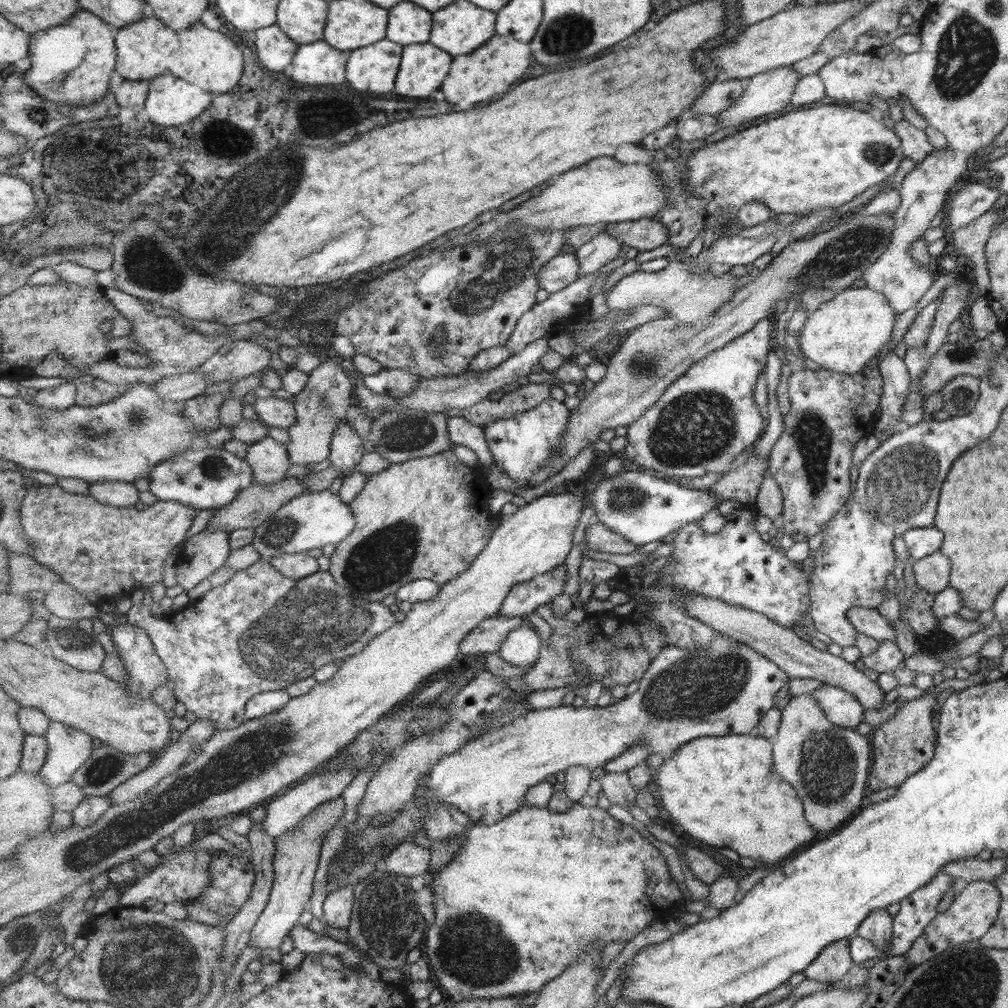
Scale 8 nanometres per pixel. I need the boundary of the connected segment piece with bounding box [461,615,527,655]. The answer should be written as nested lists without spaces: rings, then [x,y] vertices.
[[[497,615],[488,618],[480,626],[476,626],[476,630],[468,634],[468,638],[464,638],[461,652],[466,655],[480,655],[486,652],[499,654],[508,640],[508,635],[526,623],[526,618],[520,616],[508,618],[508,616]]]

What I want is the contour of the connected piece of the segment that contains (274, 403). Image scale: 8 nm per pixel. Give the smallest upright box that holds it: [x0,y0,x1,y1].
[254,397,299,430]

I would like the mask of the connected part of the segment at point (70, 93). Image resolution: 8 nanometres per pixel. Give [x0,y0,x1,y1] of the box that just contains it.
[25,10,118,106]

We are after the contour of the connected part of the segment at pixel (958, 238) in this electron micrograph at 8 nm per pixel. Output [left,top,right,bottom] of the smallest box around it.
[951,205,1007,295]

